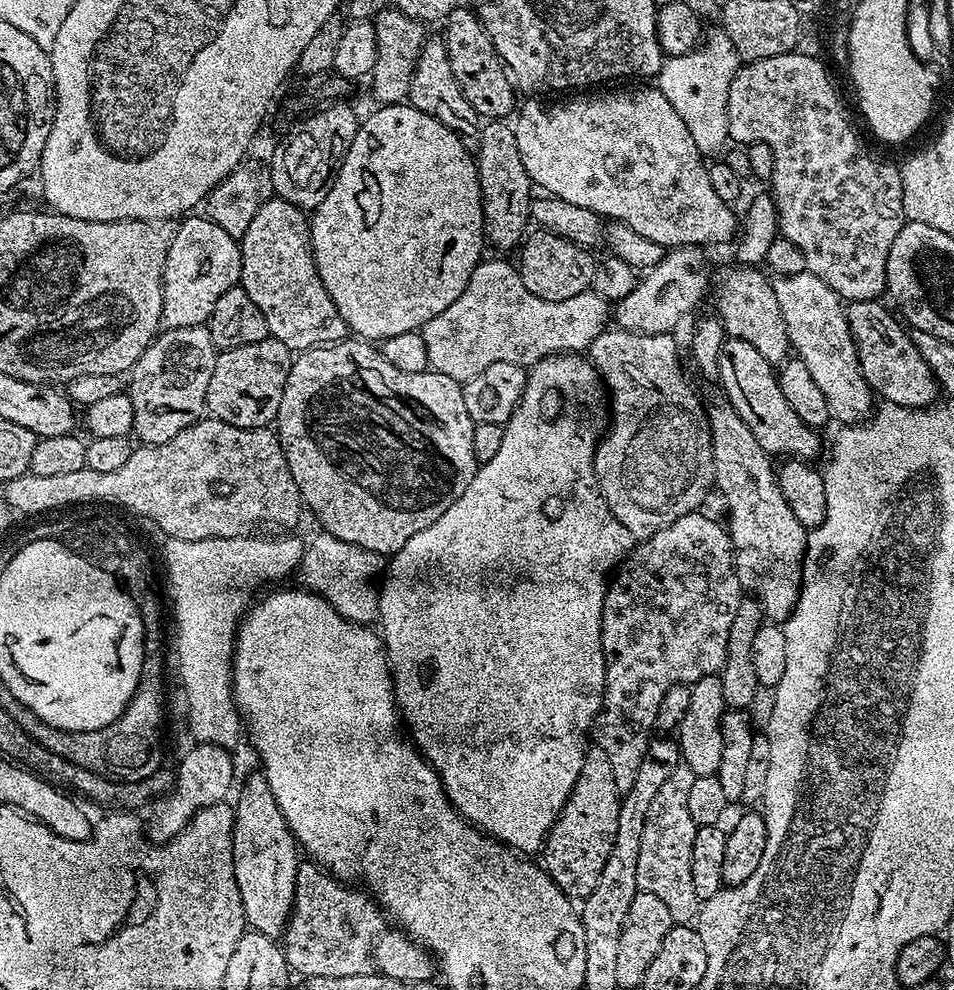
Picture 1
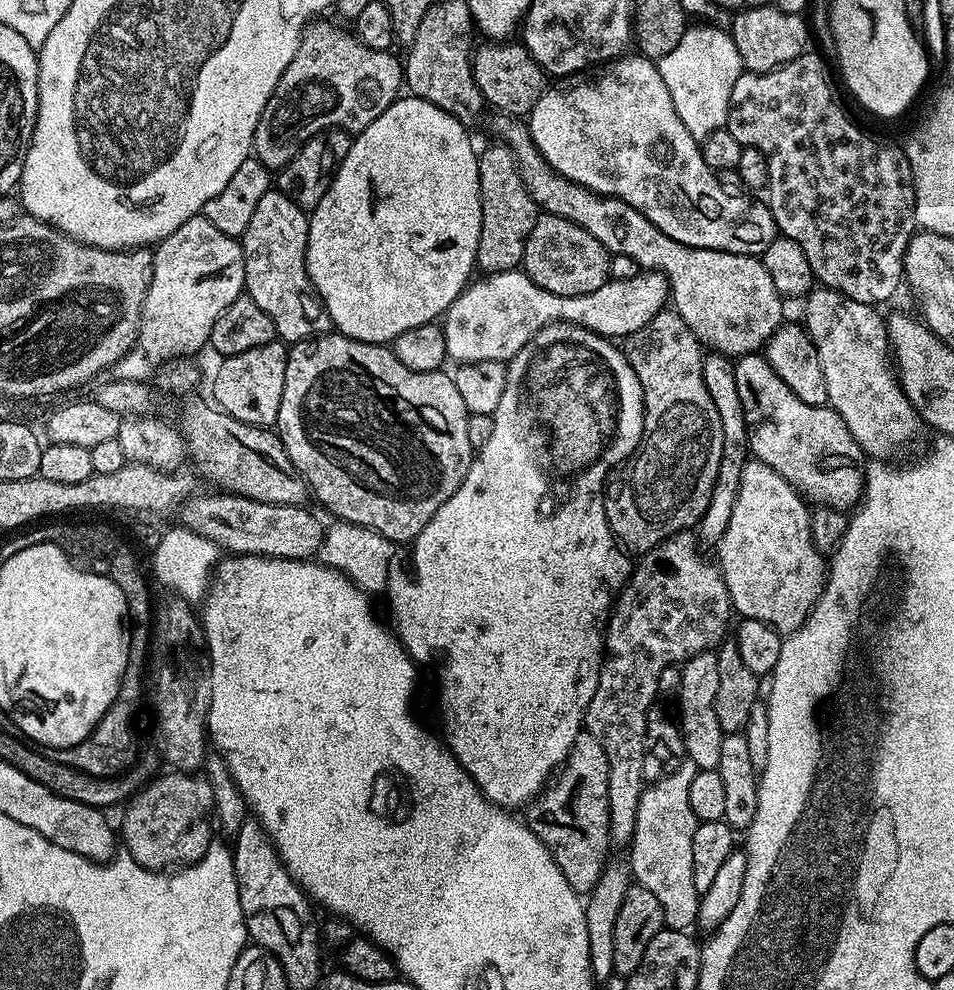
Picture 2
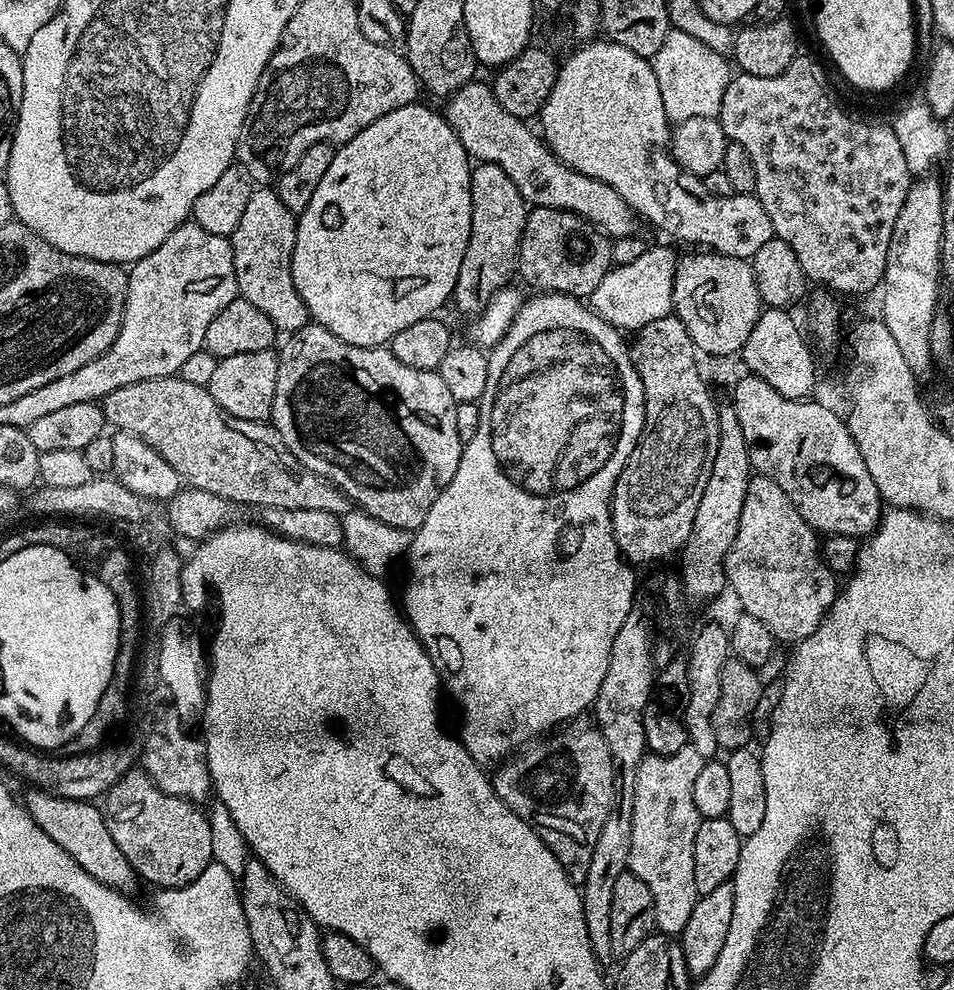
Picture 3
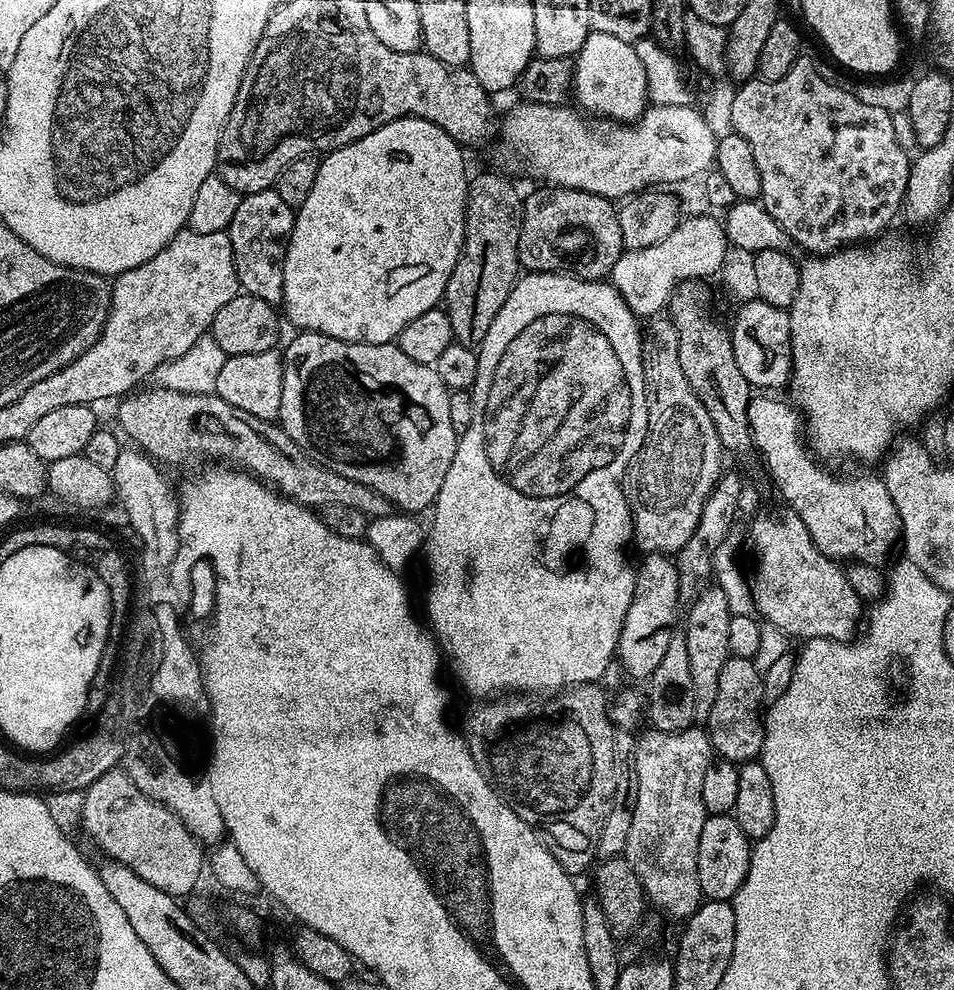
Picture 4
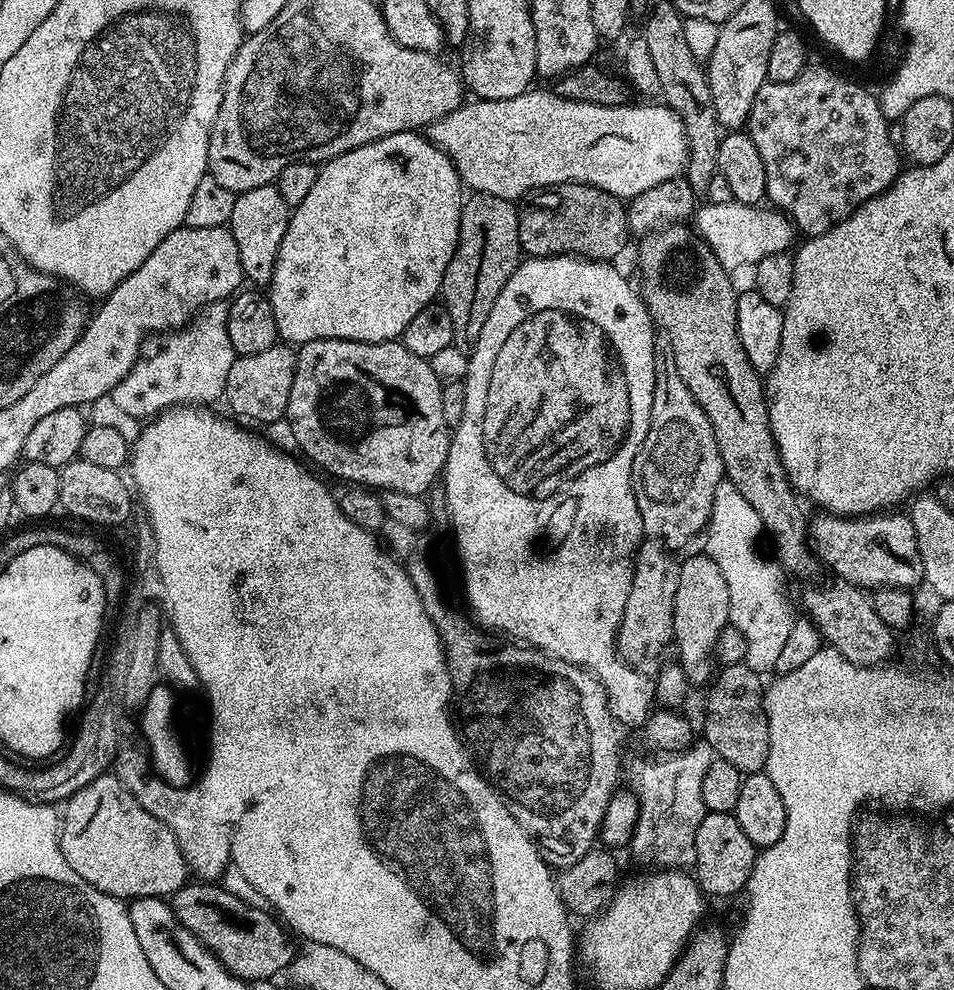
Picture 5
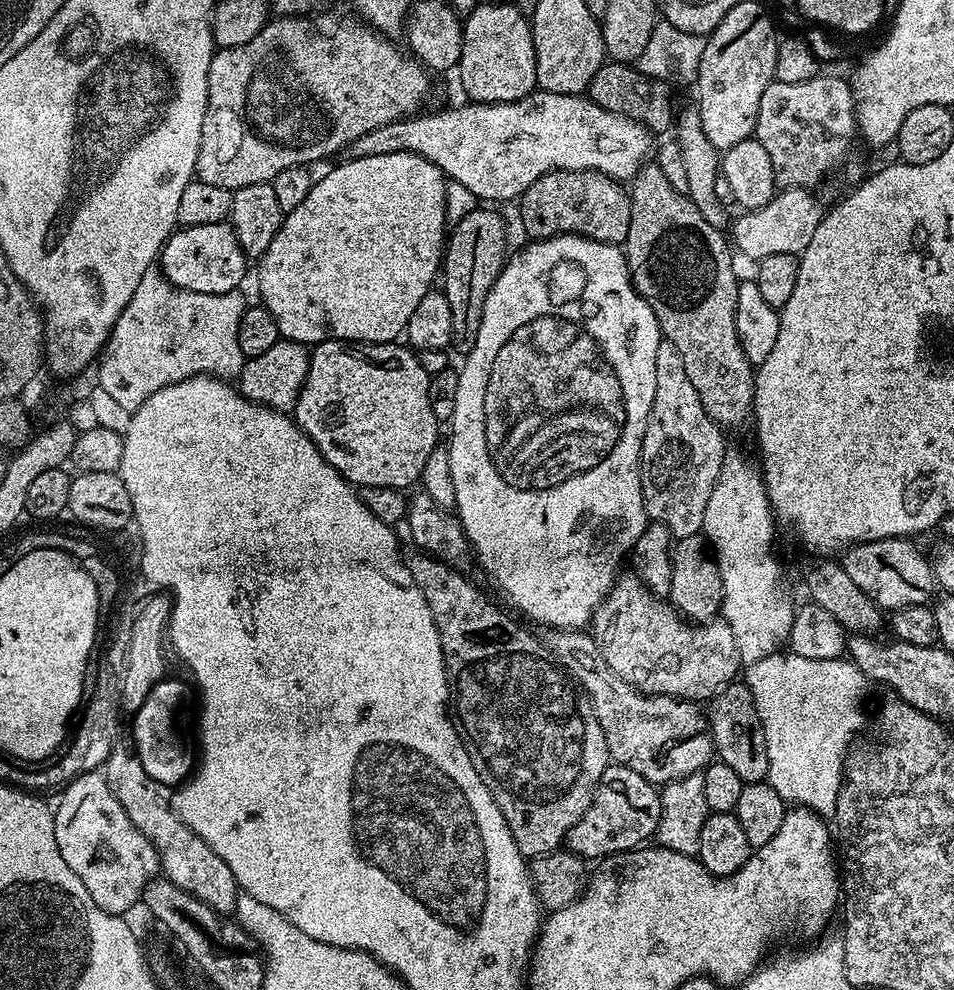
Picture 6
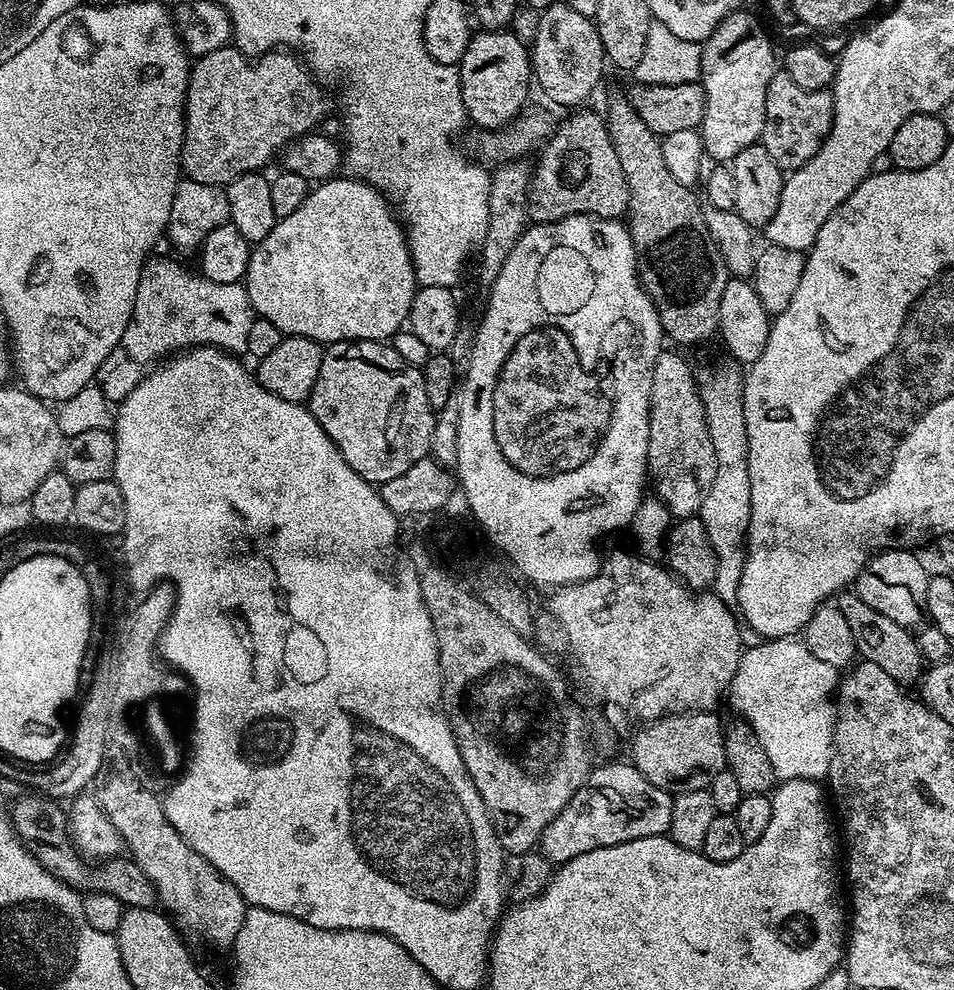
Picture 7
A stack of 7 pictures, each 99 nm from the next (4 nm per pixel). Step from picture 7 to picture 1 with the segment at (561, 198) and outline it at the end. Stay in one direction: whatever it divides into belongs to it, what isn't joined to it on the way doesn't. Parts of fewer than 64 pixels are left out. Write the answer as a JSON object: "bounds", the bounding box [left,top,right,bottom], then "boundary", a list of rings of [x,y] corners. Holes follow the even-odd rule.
{"bounds":[518,232,597,302],"boundary":[[[534,232],[518,248],[518,271],[522,286],[526,286],[530,294],[538,294],[538,298],[546,298],[550,302],[562,302],[562,298],[574,298],[574,294],[589,291],[596,276],[597,261],[592,260],[593,253],[553,232]]]}

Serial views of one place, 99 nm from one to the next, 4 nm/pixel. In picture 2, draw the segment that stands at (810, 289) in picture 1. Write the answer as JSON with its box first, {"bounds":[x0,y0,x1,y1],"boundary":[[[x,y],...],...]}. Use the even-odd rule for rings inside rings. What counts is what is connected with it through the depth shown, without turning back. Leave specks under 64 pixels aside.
{"bounds":[802,287,922,458],"boundary":[[[813,287],[804,302],[802,327],[822,364],[828,404],[846,422],[846,430],[850,430],[861,453],[892,458],[903,444],[915,438],[922,421],[900,388],[890,363],[885,321],[876,317],[873,305],[854,302],[832,288]]]}

